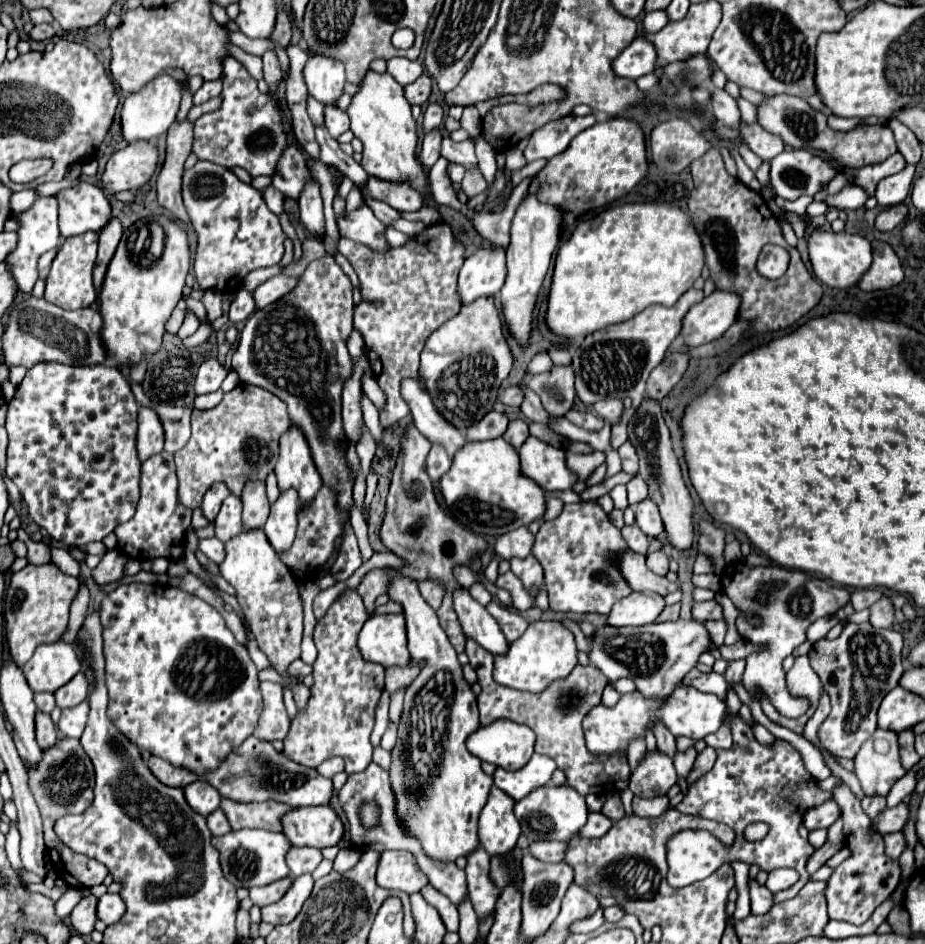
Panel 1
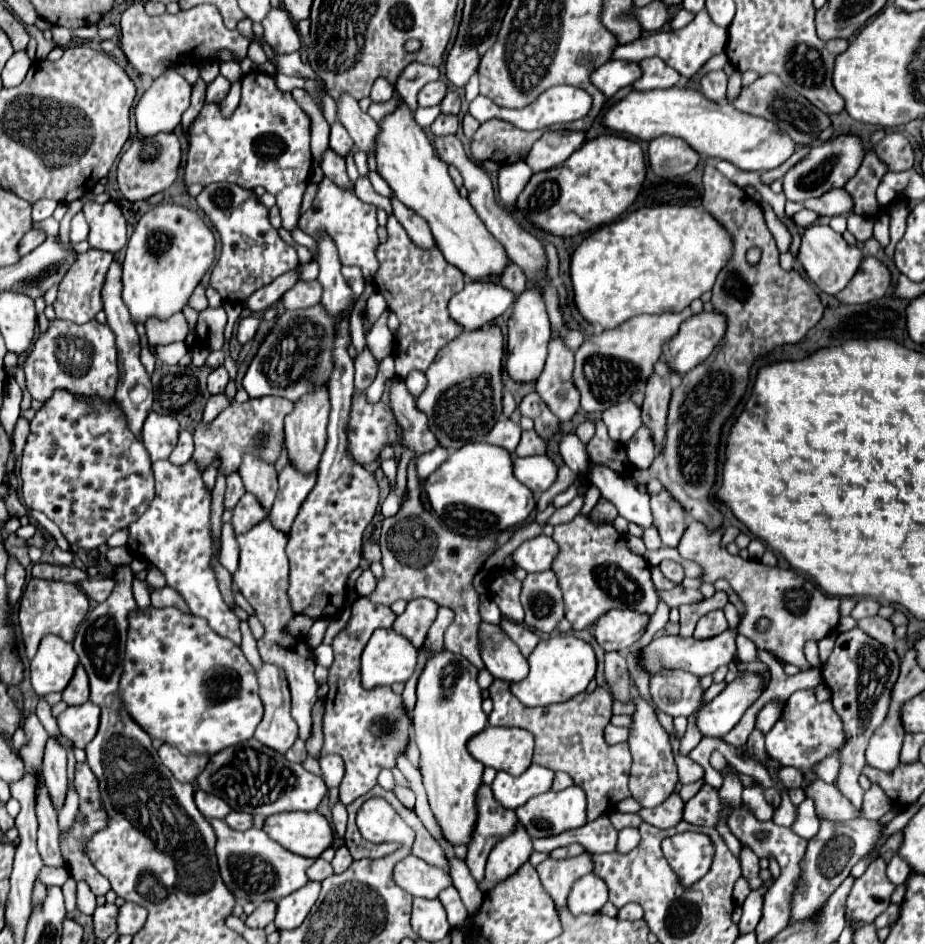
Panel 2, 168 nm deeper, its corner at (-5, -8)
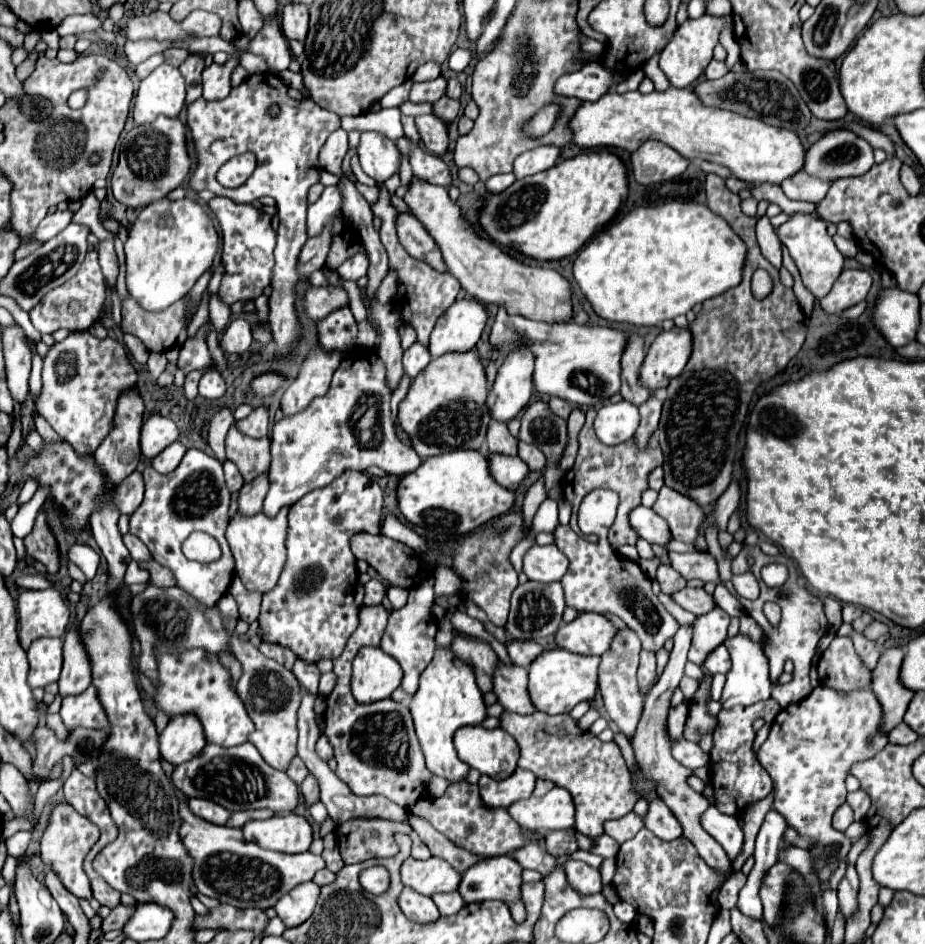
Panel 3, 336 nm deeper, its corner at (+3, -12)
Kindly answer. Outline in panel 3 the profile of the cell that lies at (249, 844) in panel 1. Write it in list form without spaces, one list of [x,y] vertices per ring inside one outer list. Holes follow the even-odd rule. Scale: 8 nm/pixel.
[[[180,799],[180,817],[180,837],[188,853],[194,857],[196,889],[208,897],[218,899],[220,903],[228,903],[240,909],[274,907],[280,897],[284,897],[296,885],[312,881],[314,873],[324,867],[324,859],[310,851],[296,855],[266,851],[256,843],[248,843],[242,835],[242,829],[202,821],[190,813],[186,799]]]

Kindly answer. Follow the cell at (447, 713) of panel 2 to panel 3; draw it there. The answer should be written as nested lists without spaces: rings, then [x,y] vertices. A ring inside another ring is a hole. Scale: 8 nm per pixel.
[[[438,649],[434,659],[420,677],[420,687],[412,695],[410,711],[428,771],[434,773],[436,777],[444,777],[450,783],[464,781],[470,767],[458,759],[456,749],[452,745],[452,737],[456,729],[468,725],[480,725],[482,719],[486,717],[482,691],[474,681],[472,669],[458,657],[452,657],[450,649]]]

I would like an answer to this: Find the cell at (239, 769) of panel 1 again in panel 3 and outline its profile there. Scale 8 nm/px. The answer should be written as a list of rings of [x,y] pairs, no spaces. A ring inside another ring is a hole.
[[[250,741],[236,747],[206,745],[198,757],[174,769],[172,783],[186,797],[210,799],[228,811],[270,809],[274,815],[282,815],[292,813],[300,799],[300,787],[284,771],[270,767]]]

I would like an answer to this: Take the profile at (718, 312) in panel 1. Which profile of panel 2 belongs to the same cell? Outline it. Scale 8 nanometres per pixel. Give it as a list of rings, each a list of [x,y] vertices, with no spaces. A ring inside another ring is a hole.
[[[698,313],[680,325],[680,331],[668,341],[672,359],[668,361],[674,373],[688,373],[700,365],[726,333],[726,317],[720,313]]]

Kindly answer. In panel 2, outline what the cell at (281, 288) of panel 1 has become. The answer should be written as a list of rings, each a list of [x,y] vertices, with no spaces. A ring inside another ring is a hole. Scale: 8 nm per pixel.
[[[300,281],[284,297],[284,309],[308,309],[320,303],[322,285],[318,281]]]

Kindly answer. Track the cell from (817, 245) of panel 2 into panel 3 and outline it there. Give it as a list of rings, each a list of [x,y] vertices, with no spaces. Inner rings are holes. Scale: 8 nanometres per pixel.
[[[792,215],[790,221],[778,227],[778,237],[788,247],[790,257],[794,259],[806,289],[816,299],[822,299],[832,289],[844,267],[844,255],[838,251],[832,237],[826,233],[826,223],[818,215]]]

